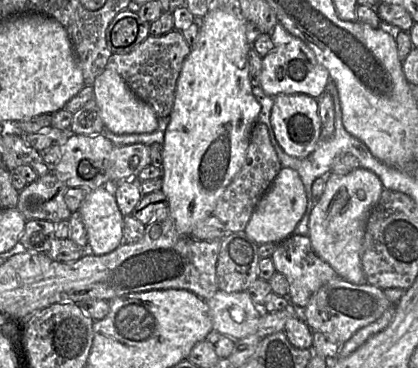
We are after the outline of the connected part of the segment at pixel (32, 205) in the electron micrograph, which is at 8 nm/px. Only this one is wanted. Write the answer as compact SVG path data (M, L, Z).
M51 170L19 192L16 208L26 220L40 219L53 223L68 220L72 212L65 203L67 189L65 183Z

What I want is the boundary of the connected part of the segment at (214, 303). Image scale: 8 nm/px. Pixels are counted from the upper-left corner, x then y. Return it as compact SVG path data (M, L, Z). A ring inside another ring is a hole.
M217 290L205 301L214 331L234 340L257 333L263 311L254 304L246 291L227 293Z

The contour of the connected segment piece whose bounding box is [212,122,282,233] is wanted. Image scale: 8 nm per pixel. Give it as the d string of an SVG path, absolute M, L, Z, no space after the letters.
M257 122L250 133L245 162L218 199L212 215L217 217L230 233L243 232L258 202L281 168L266 125Z

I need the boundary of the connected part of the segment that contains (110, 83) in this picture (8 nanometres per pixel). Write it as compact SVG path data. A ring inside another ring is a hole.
M105 68L95 79L94 100L100 110L104 126L115 134L152 133L158 127L158 117L147 103L138 98L124 79L114 70Z

